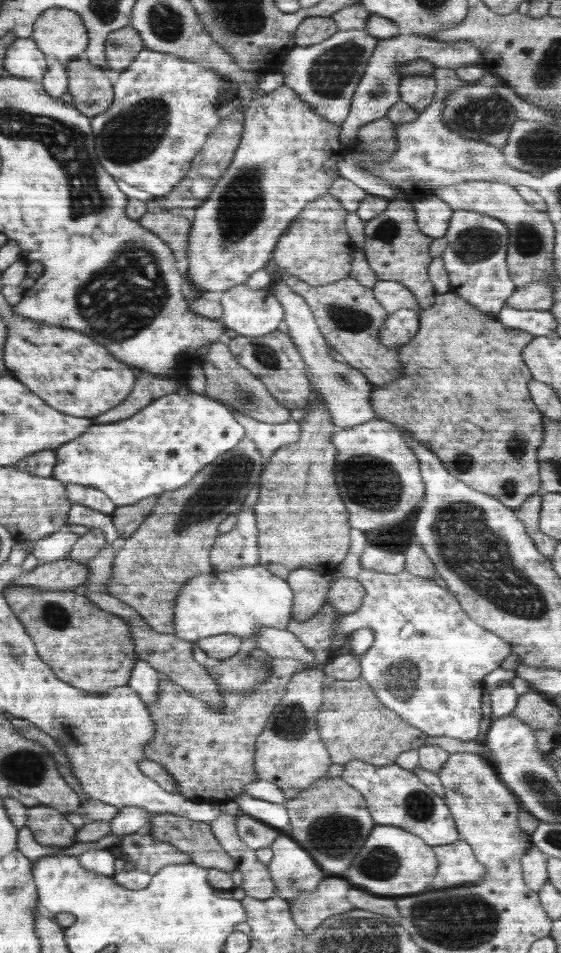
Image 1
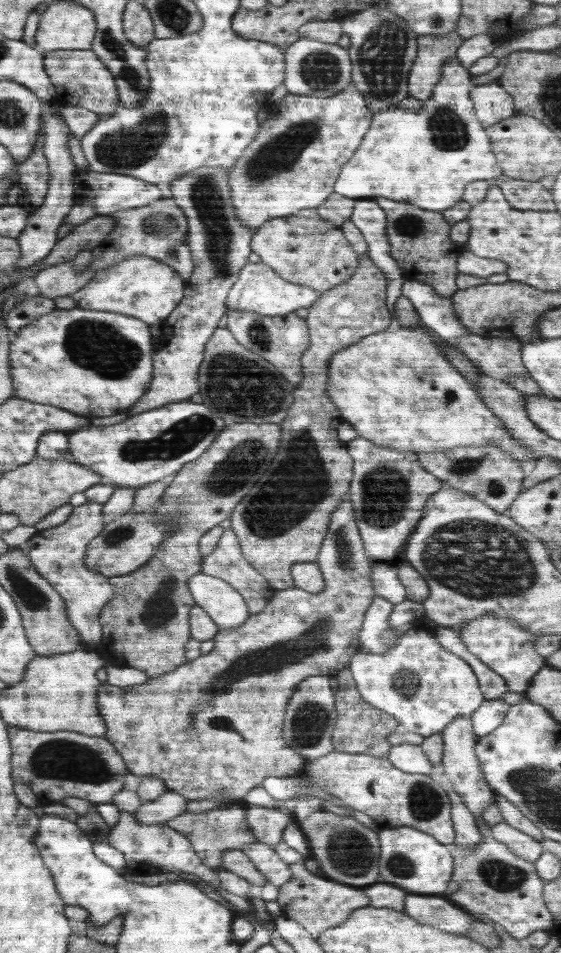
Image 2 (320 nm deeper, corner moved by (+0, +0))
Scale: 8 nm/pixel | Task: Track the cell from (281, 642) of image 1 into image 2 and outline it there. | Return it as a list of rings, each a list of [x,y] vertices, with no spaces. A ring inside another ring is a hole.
[[[200,571],[187,580],[187,585],[188,590],[194,597],[195,604],[201,606],[204,612],[207,612],[207,615],[221,629],[235,629],[249,617],[248,607],[242,595],[221,578],[210,576]]]

